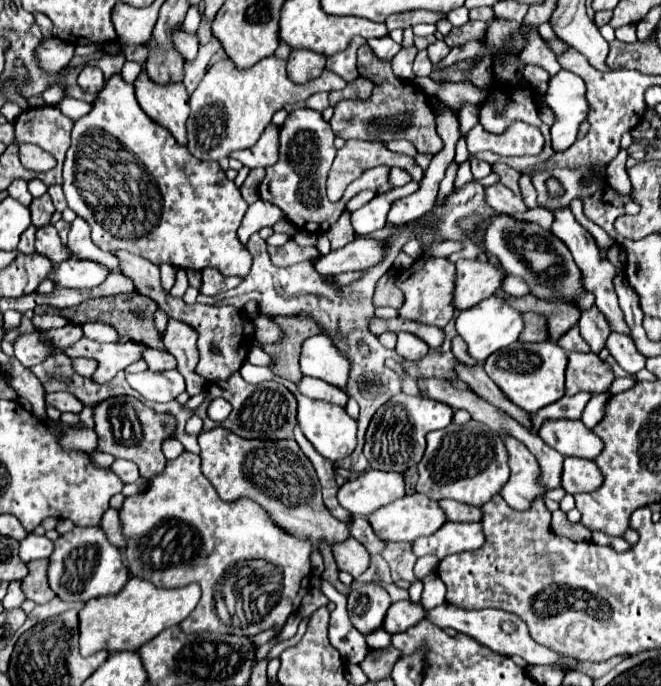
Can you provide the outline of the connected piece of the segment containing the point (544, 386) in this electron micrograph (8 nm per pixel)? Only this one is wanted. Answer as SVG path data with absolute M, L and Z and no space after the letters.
M550 341L542 343L512 343L506 349L500 349L486 359L484 365L488 377L508 395L508 399L528 413L536 413L538 409L558 401L564 395L564 369L566 369L566 353L562 347Z

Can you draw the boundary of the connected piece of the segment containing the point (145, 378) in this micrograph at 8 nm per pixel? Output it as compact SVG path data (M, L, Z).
M176 369L162 371L162 373L154 373L150 370L146 370L145 373L126 373L126 381L142 397L158 403L174 401L180 393L186 391L184 377Z

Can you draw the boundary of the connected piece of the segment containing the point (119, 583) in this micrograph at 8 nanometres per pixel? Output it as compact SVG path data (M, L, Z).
M74 527L70 533L60 535L54 541L54 553L50 555L48 581L52 591L60 599L86 603L92 597L118 593L128 581L128 569L122 563L120 551L108 543L100 527Z

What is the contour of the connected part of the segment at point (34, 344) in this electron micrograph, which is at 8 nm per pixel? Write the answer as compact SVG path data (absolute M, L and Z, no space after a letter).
M34 331L30 335L20 335L14 343L14 355L24 367L32 367L40 363L52 349L52 343L44 337L44 333Z

